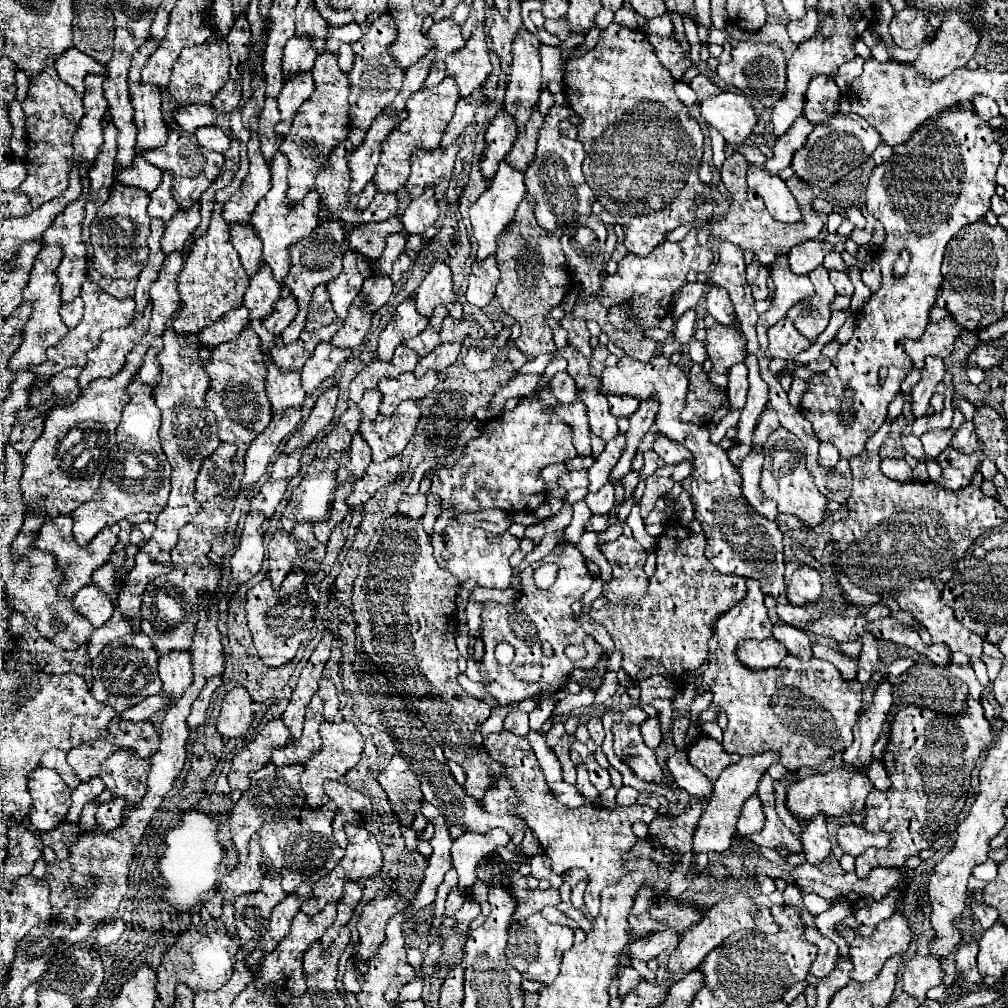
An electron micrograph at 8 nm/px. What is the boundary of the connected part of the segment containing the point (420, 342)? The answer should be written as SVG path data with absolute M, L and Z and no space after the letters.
M441 308L435 310L435 314L431 316L429 320L429 326L415 338L409 338L403 342L403 346L407 348L413 348L421 358L431 354L439 344L441 344L441 338L439 338L439 330L441 330L441 322L445 318L445 312Z

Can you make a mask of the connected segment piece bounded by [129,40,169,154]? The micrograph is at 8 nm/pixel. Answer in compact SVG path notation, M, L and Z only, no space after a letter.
M147 40L135 52L129 72L133 120L137 126L137 142L135 142L137 154L163 148L163 142L167 142L167 134L169 134L161 116L161 88L141 82L141 68L147 62L147 58L157 50L157 46L159 46L157 40Z

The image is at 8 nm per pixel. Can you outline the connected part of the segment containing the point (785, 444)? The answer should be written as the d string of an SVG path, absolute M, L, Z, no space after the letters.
M777 428L771 434L771 438L763 444L763 452L765 452L765 462L763 462L761 488L765 492L765 498L775 500L779 512L797 516L799 524L805 524L809 528L819 526L827 512L827 498L815 488L813 476L805 468L803 442L793 432L785 428Z

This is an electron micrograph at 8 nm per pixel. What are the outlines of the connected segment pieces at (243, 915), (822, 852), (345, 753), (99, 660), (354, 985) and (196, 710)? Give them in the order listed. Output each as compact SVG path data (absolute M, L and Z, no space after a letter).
M265 876L263 888L253 894L241 894L235 898L235 924L241 944L263 938L269 928L271 910L285 898L279 876Z
M815 816L807 824L801 824L801 828L803 828L801 842L803 842L805 860L809 864L815 864L817 866L825 858L831 856L831 842L829 842L829 836L827 836L825 818L823 816Z
M323 722L319 728L319 734L323 738L323 750L319 754L311 756L311 760L305 764L305 772L301 774L301 788L307 796L307 806L313 810L321 806L321 798L325 795L324 782L339 780L353 766L357 766L357 762L361 760L363 746L365 746L363 736L359 734L355 724L351 724L351 722Z
M131 634L117 642L107 644L101 654L91 662L93 666L93 686L91 694L97 702L103 702L115 708L117 714L139 704L147 696L161 692L161 680L157 672L157 652L151 644L151 638L145 634Z
M351 958L349 966L347 966L347 970L345 970L343 984L345 984L345 990L349 990L349 992L353 992L353 994L359 994L359 992L361 992L361 974L359 974L359 970L355 968L353 958Z
M211 678L211 680L207 680L205 687L201 690L197 698L197 702L193 704L193 712L191 712L191 716L187 718L189 728L197 728L197 726L203 724L212 695L221 684L223 684L221 678Z

